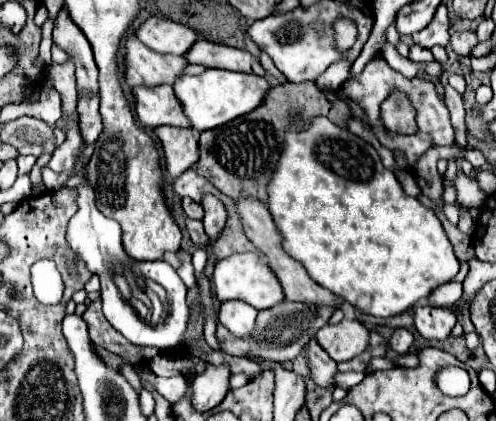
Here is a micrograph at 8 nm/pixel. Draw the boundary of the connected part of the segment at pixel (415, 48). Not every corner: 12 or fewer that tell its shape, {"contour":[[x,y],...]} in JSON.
{"contour":[[413,45],[409,53],[415,62],[435,61],[431,51]]}

